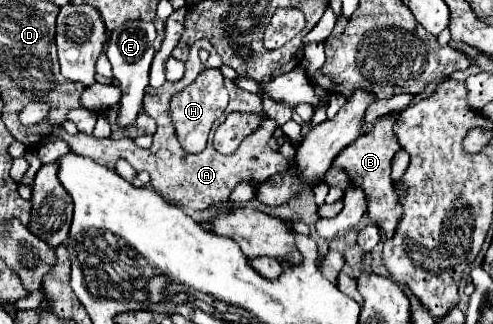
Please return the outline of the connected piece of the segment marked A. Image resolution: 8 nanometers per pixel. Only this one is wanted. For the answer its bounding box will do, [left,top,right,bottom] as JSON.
[53,39,287,209]

